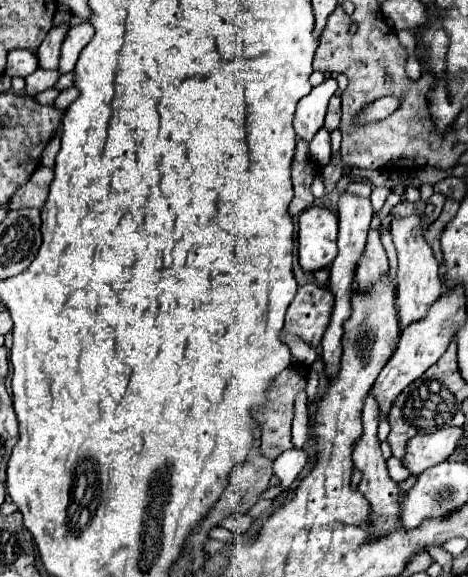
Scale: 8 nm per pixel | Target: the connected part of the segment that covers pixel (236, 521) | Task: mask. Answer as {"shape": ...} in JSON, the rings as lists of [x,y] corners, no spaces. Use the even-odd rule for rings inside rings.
{"shape":[[[231,514],[231,516],[227,516],[227,520],[223,520],[221,524],[223,524],[225,528],[229,528],[235,536],[241,536],[241,534],[251,526],[251,522],[253,522],[253,518],[247,516],[247,514]]]}

